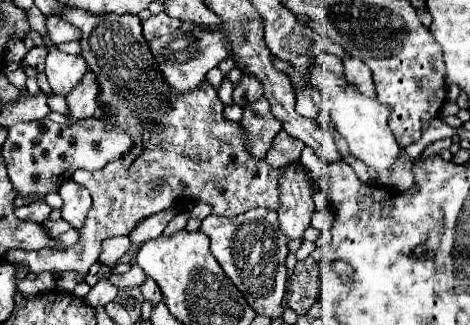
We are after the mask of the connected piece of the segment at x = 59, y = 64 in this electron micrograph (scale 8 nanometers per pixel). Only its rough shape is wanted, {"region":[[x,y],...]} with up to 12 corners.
{"region":[[47,35],[45,75],[51,91],[67,95],[85,73],[81,55],[61,53]]}

